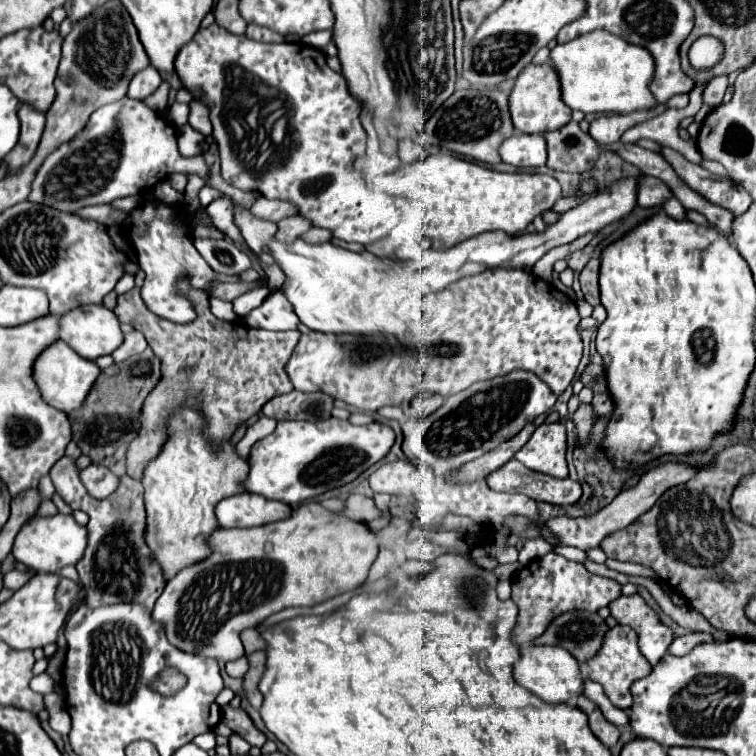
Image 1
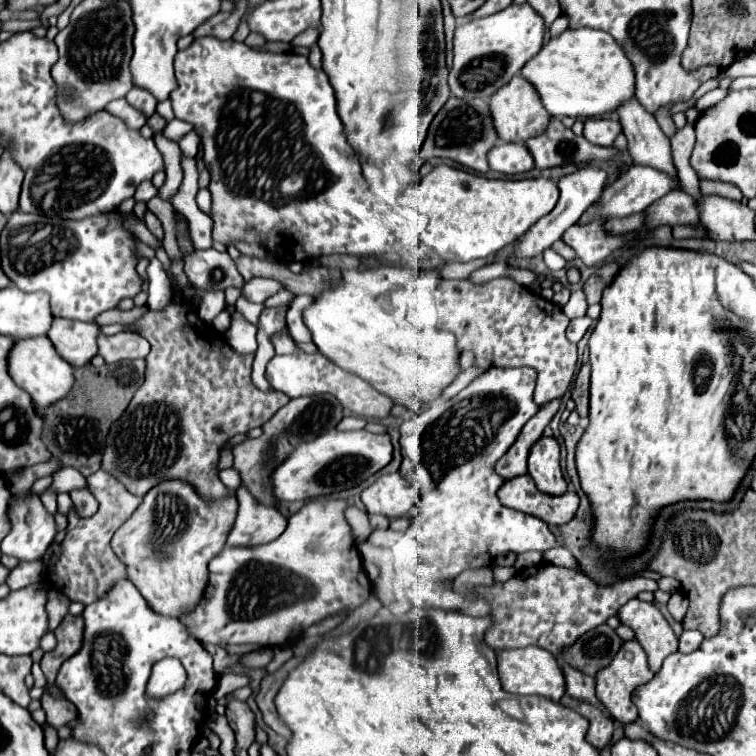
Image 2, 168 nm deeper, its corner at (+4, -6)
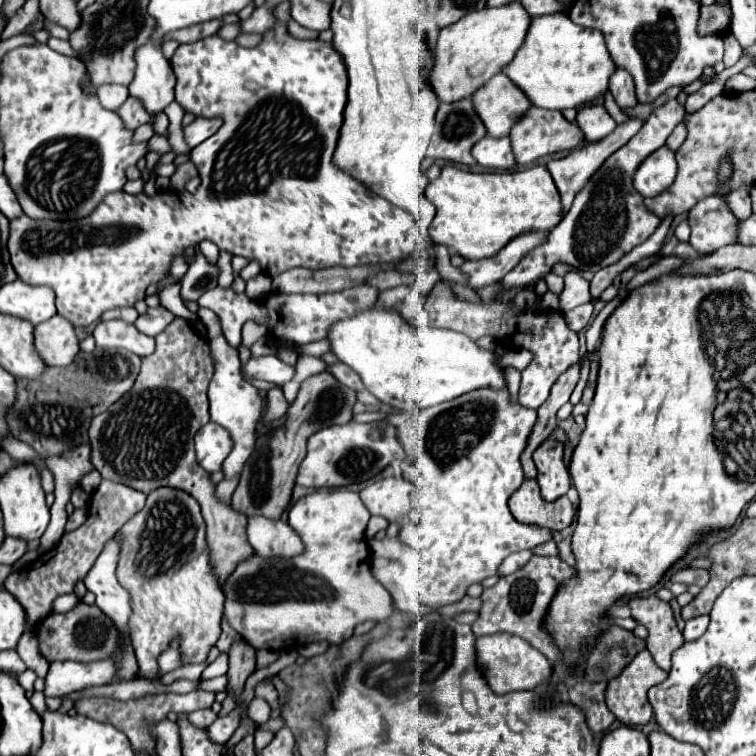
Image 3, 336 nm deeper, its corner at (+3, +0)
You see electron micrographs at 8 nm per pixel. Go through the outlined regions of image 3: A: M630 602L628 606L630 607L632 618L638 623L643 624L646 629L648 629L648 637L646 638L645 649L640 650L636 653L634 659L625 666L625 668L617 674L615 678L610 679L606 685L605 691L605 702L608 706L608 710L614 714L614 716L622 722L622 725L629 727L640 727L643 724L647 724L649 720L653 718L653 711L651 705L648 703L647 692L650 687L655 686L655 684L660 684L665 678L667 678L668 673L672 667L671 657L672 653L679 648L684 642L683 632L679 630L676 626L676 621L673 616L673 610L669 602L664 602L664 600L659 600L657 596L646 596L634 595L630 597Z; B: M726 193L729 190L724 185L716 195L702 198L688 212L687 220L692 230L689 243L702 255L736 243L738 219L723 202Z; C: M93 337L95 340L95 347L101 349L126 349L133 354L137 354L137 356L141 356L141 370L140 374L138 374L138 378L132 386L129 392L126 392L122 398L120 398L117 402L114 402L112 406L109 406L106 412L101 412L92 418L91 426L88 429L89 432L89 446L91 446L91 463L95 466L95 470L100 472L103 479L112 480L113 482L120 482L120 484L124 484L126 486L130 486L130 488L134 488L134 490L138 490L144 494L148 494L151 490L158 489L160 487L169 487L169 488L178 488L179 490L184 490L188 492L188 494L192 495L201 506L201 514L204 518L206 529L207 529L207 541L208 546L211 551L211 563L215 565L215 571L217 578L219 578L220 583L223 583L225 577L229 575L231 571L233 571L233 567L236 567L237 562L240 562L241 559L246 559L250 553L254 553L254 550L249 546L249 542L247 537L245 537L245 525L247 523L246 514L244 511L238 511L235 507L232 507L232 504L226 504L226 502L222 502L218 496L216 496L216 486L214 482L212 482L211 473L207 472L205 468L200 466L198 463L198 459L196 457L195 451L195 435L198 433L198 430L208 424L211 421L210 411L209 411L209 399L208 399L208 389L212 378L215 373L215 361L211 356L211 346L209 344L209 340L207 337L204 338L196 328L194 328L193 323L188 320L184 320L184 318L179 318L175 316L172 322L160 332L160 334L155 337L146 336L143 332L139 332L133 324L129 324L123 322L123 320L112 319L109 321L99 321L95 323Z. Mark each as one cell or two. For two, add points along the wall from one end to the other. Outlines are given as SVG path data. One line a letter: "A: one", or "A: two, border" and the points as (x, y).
A: two, border (645, 649), (653, 660), (667, 673)
B: one
C: two, border (155, 337), (154, 349), (149, 354), (141, 357)

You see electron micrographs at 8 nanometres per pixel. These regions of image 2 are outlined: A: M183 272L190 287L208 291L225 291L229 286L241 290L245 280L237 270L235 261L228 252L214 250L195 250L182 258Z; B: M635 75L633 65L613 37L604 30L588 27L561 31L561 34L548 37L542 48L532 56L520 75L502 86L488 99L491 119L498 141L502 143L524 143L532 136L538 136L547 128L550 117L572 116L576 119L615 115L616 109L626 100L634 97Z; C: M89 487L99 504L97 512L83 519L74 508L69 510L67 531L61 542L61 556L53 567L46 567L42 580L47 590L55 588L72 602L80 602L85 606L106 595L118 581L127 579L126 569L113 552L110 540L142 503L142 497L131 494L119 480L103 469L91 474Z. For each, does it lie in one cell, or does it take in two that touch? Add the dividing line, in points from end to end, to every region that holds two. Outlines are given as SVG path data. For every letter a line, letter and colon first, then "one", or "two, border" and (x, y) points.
A: one
B: two, border (519, 75), (531, 84), (544, 110), (550, 116)
C: one

